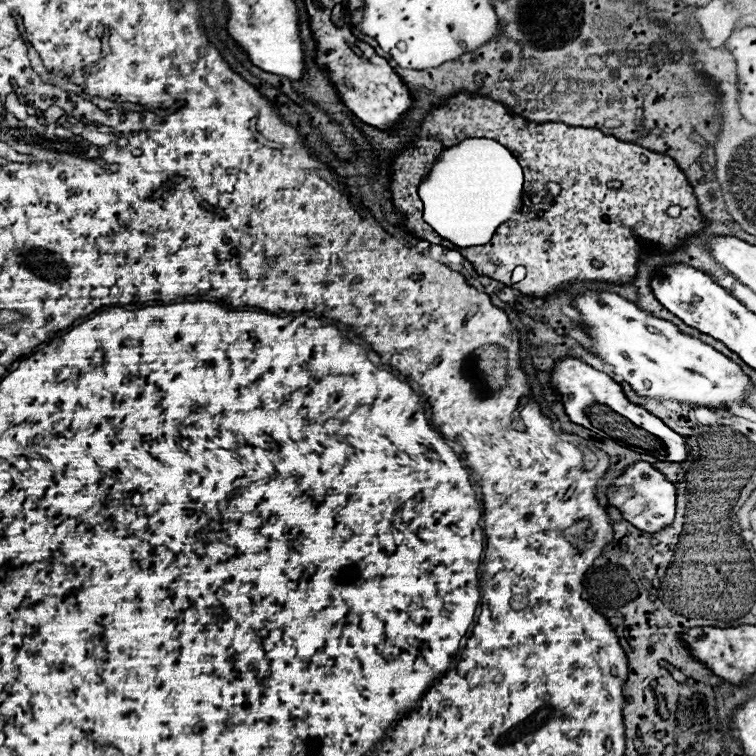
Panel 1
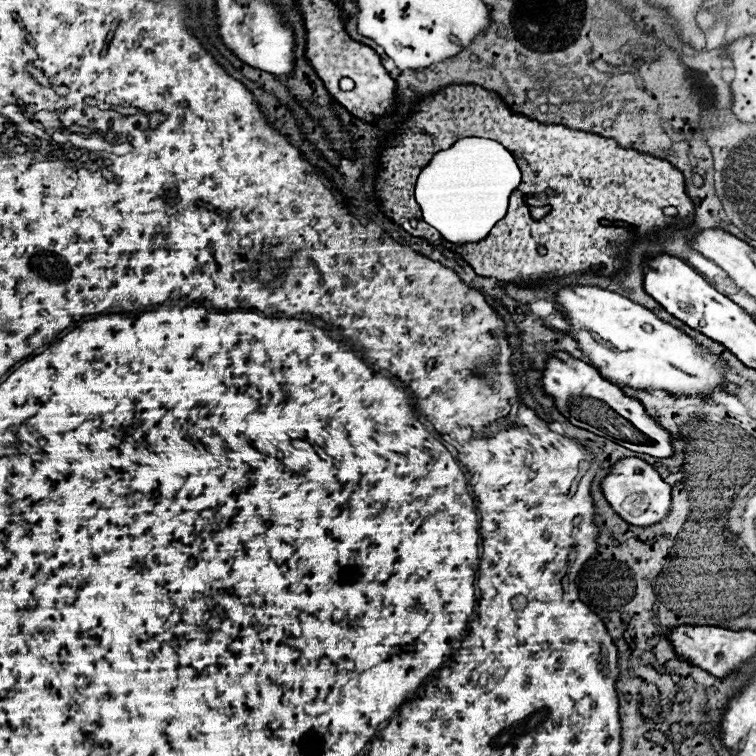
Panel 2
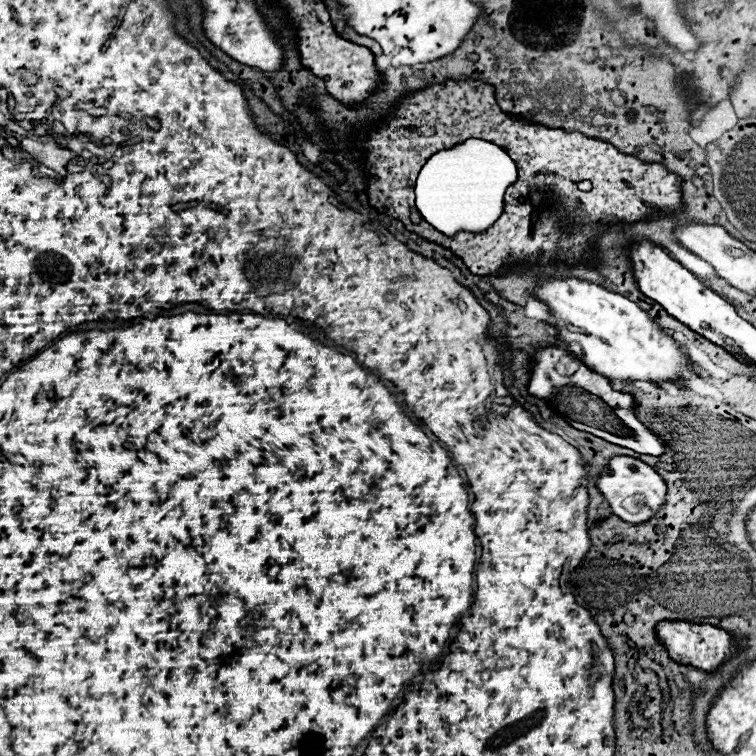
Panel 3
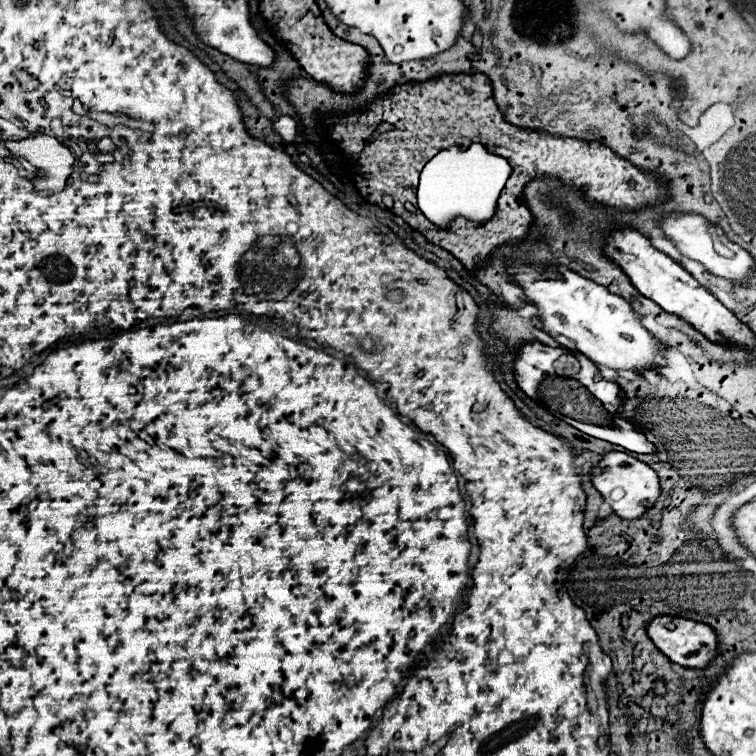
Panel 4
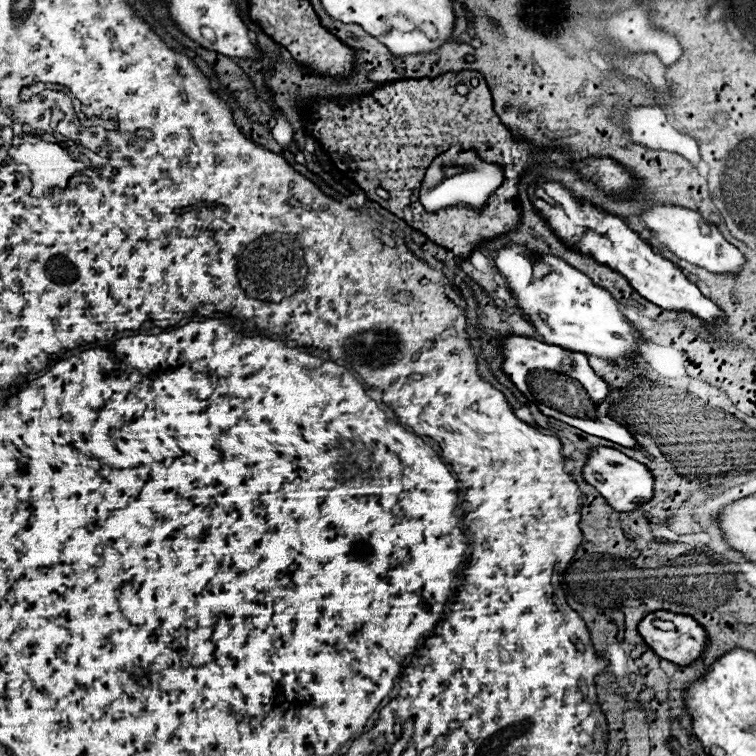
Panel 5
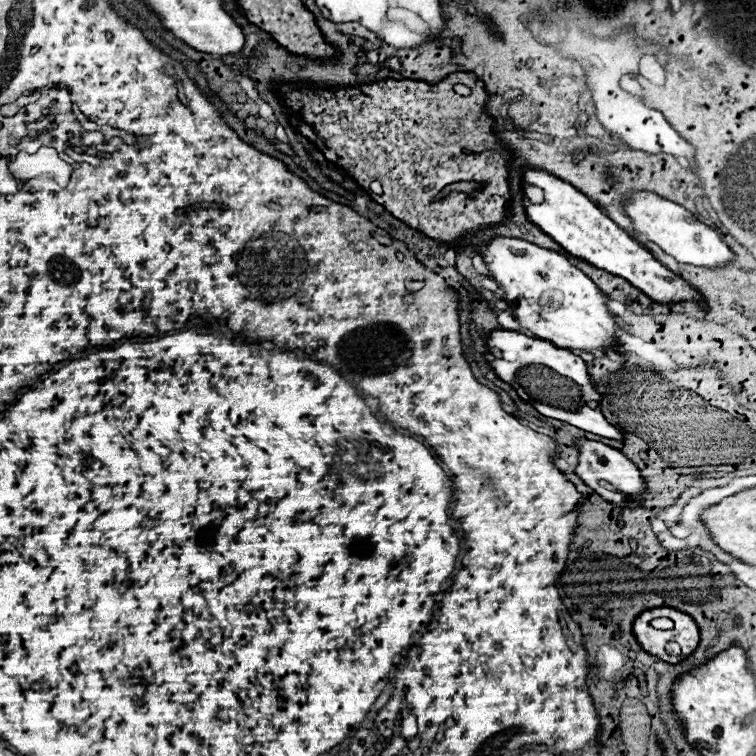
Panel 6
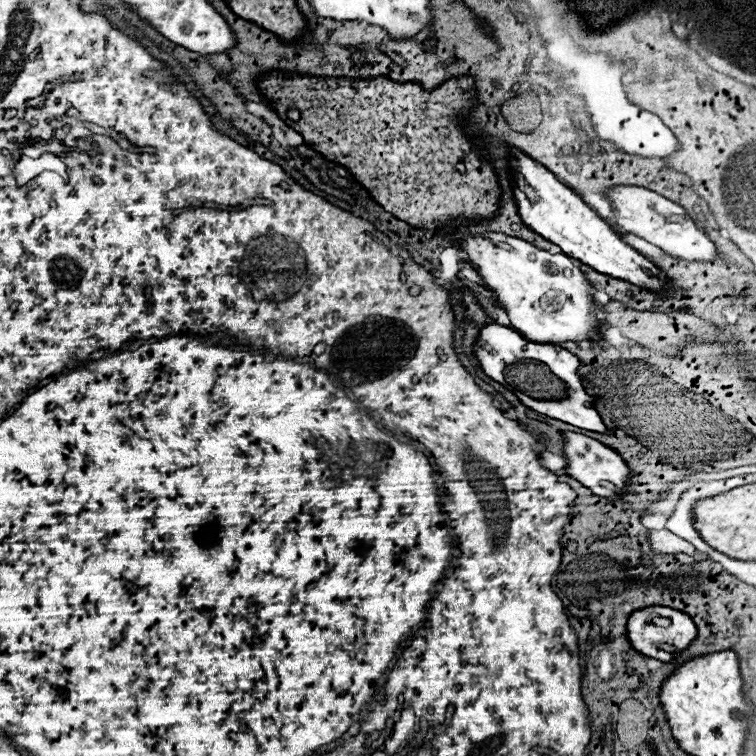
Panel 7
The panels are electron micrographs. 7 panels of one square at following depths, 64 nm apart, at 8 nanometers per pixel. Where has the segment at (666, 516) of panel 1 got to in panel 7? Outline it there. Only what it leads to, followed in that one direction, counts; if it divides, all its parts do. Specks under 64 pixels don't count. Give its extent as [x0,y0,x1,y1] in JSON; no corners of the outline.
[564,432,632,498]

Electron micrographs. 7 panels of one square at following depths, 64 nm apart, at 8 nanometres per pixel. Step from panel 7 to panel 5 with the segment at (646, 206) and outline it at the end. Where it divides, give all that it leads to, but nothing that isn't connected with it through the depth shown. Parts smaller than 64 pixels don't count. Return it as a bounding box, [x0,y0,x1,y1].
[642,206,746,274]

